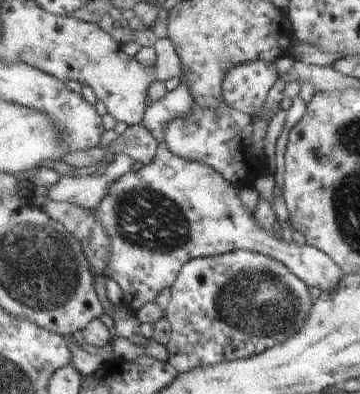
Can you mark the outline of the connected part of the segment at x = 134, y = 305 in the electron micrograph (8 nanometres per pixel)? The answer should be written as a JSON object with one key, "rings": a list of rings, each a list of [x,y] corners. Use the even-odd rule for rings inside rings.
{"rings":[[[180,83],[176,89],[168,92],[162,101],[155,101],[148,107],[143,124],[158,139],[159,143],[154,161],[116,179],[110,185],[104,201],[96,207],[98,223],[104,225],[106,233],[112,239],[112,259],[110,259],[110,271],[106,275],[108,279],[113,279],[120,285],[123,292],[121,305],[131,312],[137,313],[147,303],[156,301],[156,297],[164,289],[170,289],[176,278],[179,277],[180,270],[188,262],[202,257],[224,255],[240,249],[279,260],[308,287],[316,287],[320,291],[334,291],[338,287],[338,281],[344,277],[344,273],[330,261],[328,255],[324,255],[306,243],[296,245],[292,240],[286,243],[286,241],[274,237],[272,233],[260,229],[256,225],[254,212],[252,213],[242,203],[238,189],[230,181],[224,179],[219,171],[204,165],[204,163],[198,163],[198,161],[182,159],[168,149],[166,139],[164,139],[164,129],[166,129],[168,121],[188,117],[194,109],[194,101],[191,89]]]}

